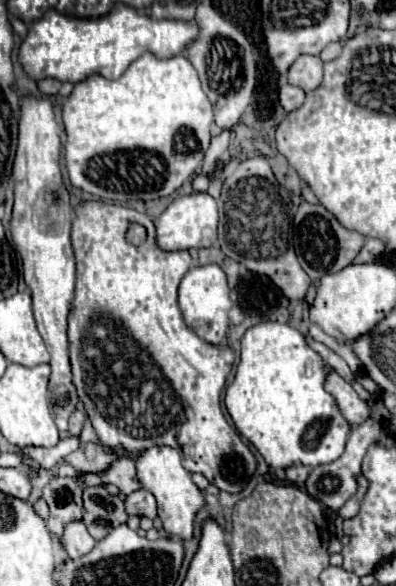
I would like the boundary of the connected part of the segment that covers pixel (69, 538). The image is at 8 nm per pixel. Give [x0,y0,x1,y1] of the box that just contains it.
[62,521,96,559]

